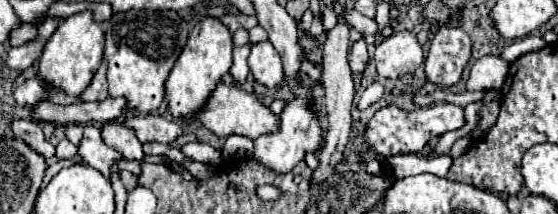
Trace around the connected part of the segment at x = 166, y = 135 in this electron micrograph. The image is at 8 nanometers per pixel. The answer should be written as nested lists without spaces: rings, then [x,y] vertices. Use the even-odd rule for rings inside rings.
[[[146,114],[146,116],[128,116],[126,122],[136,130],[140,142],[162,142],[170,144],[182,134],[182,126],[176,120],[166,120],[162,116]]]

